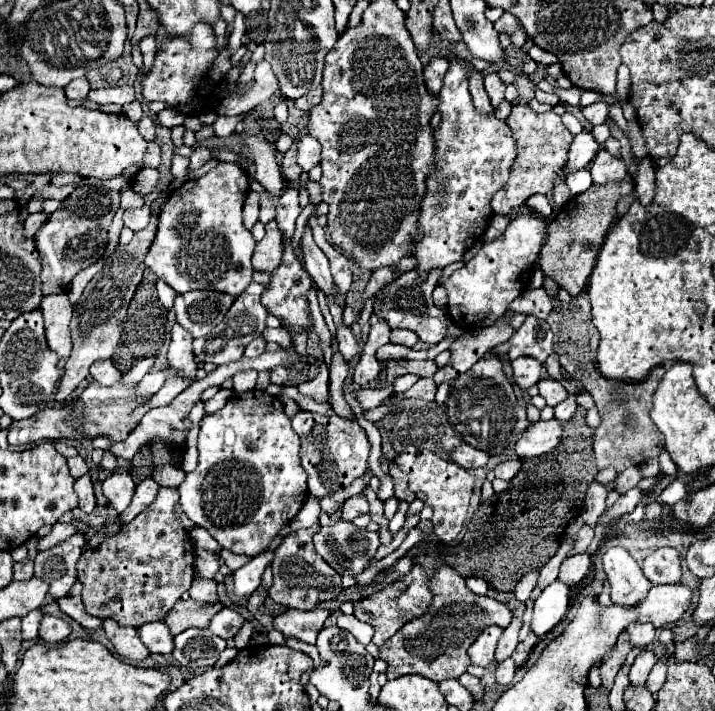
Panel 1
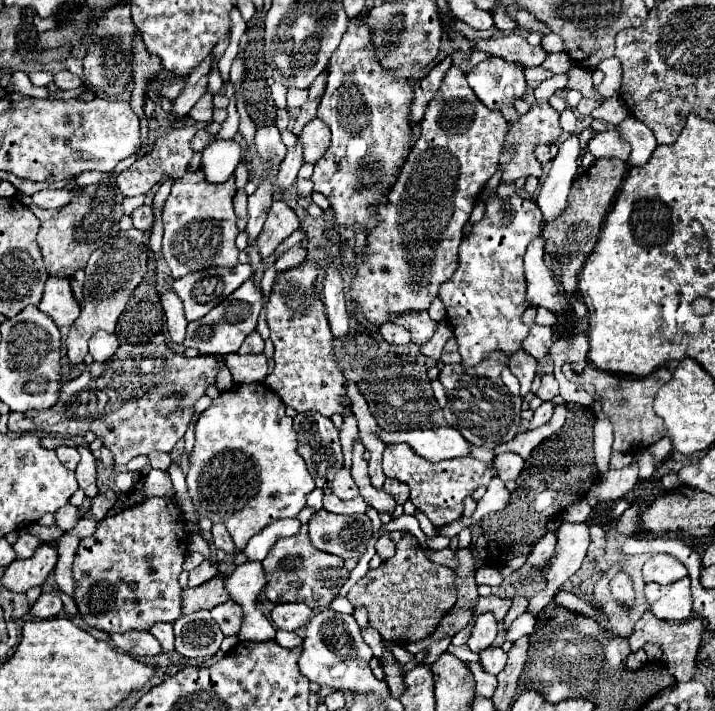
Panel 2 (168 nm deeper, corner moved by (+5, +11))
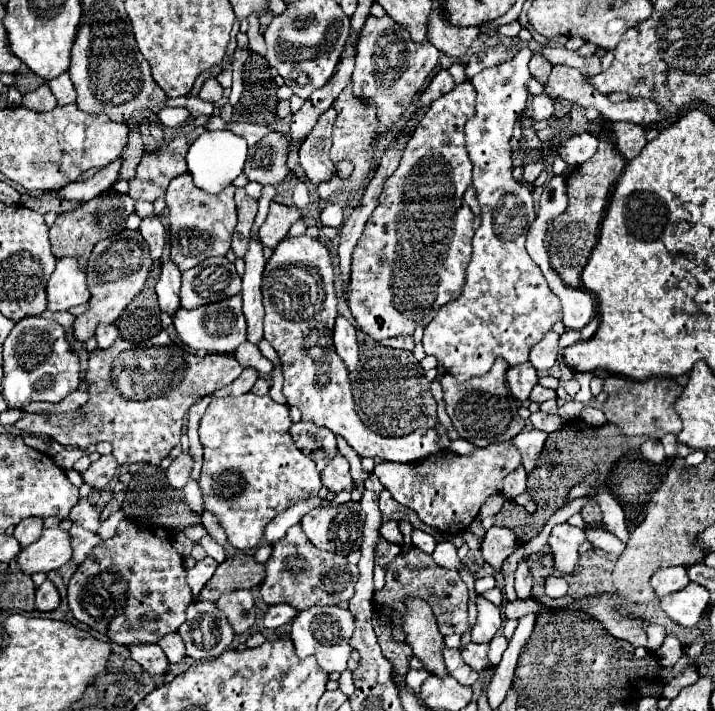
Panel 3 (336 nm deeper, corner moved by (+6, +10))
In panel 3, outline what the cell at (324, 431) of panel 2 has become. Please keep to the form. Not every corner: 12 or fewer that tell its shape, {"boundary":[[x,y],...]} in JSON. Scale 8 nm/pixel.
{"boundary":[[312,421],[294,423],[296,447],[322,471],[338,453],[334,433]]}

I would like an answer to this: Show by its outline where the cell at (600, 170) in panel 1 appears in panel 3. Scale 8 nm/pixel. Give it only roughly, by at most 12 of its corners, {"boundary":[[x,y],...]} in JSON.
{"boundary":[[614,123],[616,149],[628,161],[646,145],[636,123]]}

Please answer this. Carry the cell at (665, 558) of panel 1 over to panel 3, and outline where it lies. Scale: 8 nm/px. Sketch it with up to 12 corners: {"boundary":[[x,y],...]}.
{"boundary":[[686,567],[658,569],[650,585],[658,597],[690,583]]}

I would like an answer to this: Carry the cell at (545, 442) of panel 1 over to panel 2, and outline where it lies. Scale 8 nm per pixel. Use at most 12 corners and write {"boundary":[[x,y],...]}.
{"boundary":[[543,402],[535,410],[529,428],[547,424],[553,416],[553,402]]}

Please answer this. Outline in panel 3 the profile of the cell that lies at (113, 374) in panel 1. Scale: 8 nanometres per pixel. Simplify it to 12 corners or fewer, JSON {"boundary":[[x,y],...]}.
{"boundary":[[98,325],[96,343],[108,349],[118,339],[114,325]]}

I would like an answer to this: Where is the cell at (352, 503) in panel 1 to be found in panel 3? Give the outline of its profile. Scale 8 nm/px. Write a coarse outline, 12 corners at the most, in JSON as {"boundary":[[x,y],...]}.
{"boundary":[[340,453],[326,465],[322,485],[332,493],[354,489],[350,463]]}

